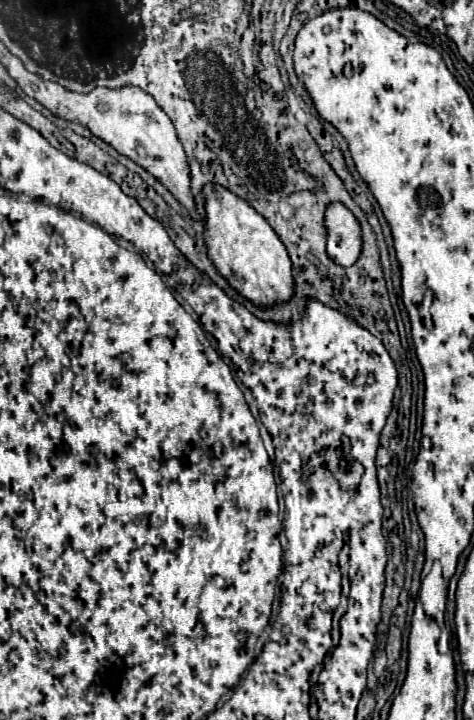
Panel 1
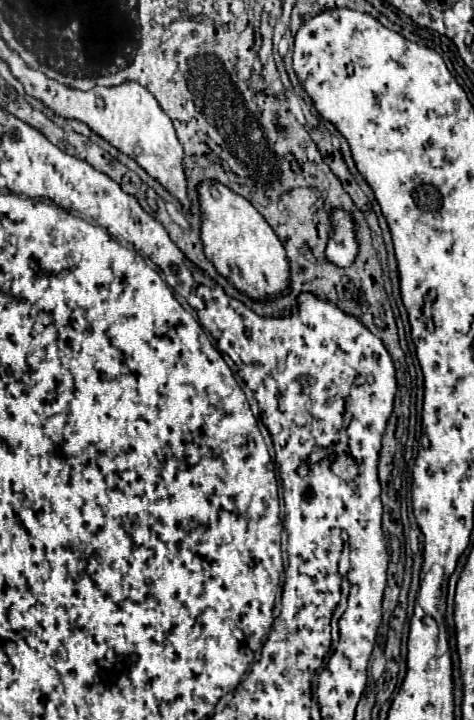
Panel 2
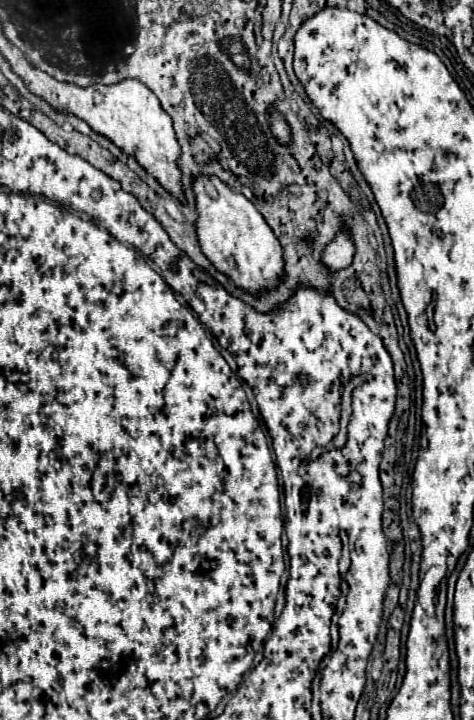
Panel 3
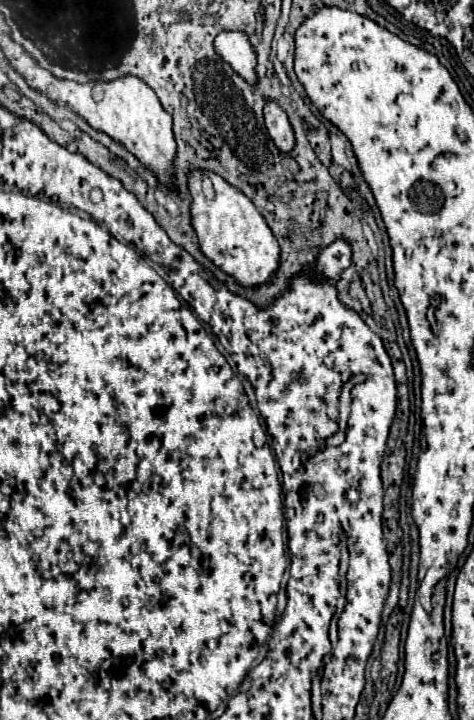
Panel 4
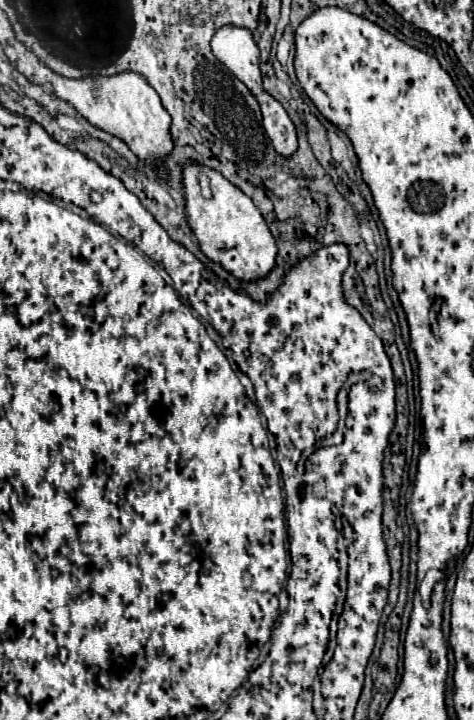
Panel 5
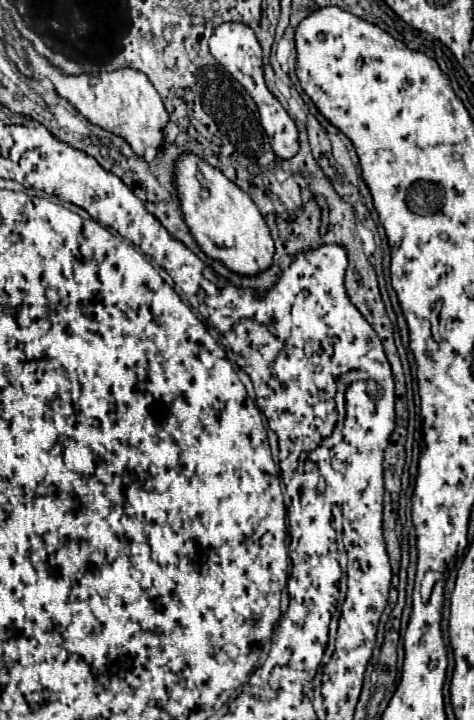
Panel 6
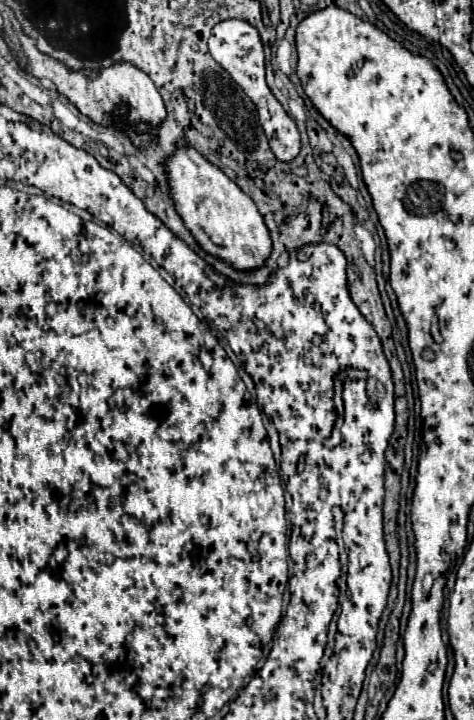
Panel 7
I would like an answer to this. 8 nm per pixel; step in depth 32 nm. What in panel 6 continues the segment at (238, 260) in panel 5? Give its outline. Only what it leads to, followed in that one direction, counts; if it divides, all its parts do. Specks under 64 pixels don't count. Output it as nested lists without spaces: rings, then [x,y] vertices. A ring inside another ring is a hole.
[[[184,152],[182,156],[178,156],[178,160],[174,162],[174,170],[174,186],[184,222],[204,254],[244,276],[254,276],[266,270],[274,256],[274,242],[262,214],[258,212],[250,196],[242,192],[234,182],[230,182],[218,168],[206,164],[192,152]],[[198,176],[206,180],[204,186],[200,184]],[[202,190],[208,192],[206,198],[202,196]]]

